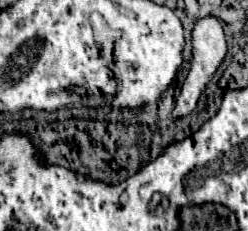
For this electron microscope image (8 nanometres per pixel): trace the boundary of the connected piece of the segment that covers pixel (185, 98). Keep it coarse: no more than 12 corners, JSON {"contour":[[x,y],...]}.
{"contour":[[215,16],[195,22],[193,60],[173,110],[195,108],[227,52]]}

